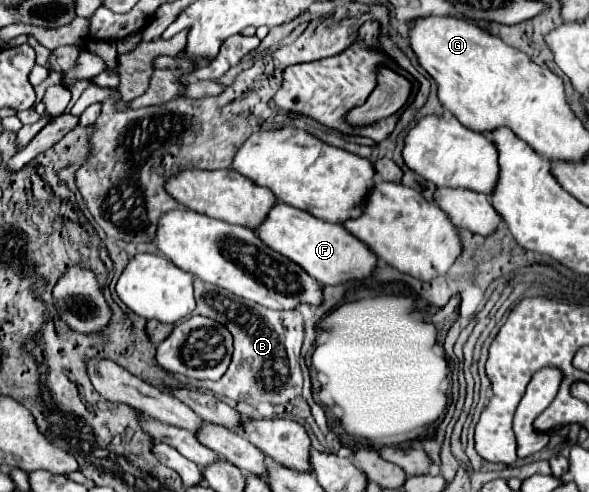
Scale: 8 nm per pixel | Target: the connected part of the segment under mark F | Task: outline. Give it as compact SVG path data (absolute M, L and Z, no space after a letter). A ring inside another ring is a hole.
M277 202L265 220L255 228L255 234L275 252L299 264L309 276L327 286L345 284L349 280L367 278L375 268L375 254L343 226L319 220L305 210Z

